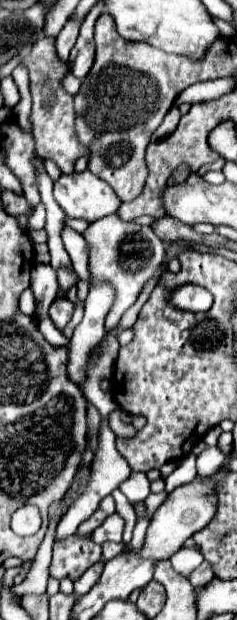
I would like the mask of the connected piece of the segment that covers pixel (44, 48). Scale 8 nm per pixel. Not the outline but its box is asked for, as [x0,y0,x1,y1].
[21,36,89,174]

